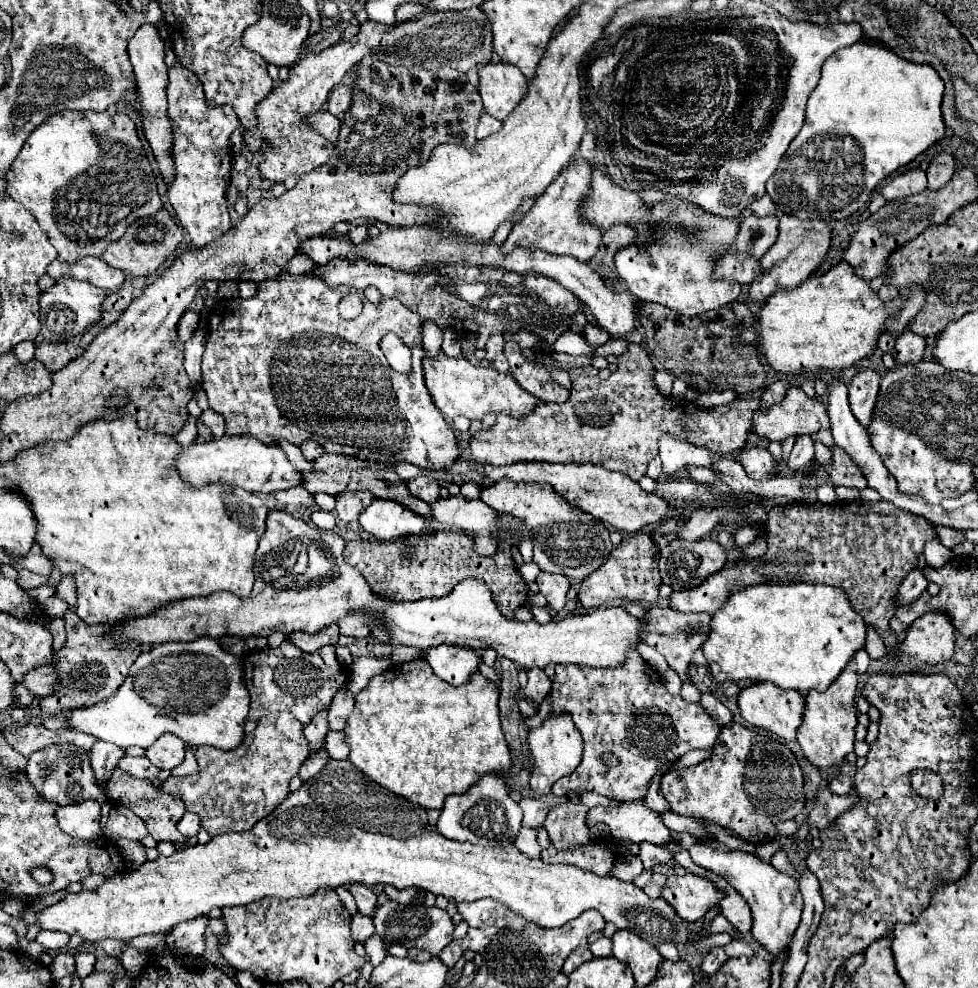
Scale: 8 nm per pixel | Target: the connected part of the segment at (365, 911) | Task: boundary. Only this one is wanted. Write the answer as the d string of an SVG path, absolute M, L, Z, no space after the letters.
M353 883L353 885L349 887L349 891L351 891L351 895L355 897L355 903L357 903L359 913L361 913L361 915L367 915L367 917L373 917L375 907L377 907L377 895L375 895L369 887L365 887L365 885L361 885L361 883Z

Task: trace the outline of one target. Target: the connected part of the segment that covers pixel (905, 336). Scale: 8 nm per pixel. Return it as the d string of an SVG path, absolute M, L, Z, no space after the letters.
M903 331L901 337L897 339L897 345L893 349L893 357L897 363L911 363L911 361L921 361L923 351L925 351L925 335L913 333L913 331Z

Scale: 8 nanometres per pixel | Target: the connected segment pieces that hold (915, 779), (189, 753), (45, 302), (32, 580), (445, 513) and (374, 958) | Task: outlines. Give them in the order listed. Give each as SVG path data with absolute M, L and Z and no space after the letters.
M915 769L911 775L911 789L919 797L939 799L943 794L941 777L929 769Z
M186 745L185 757L185 761L181 765L179 765L179 767L176 767L175 769L171 770L173 776L190 775L198 770L197 759L193 750L188 745Z
M77 279L57 281L51 289L41 293L41 301L39 301L43 339L47 343L65 343L77 335L83 335L87 329L91 329L91 325L95 325L101 319L105 299L107 299L107 291L87 281L77 281Z
M11 563L17 571L19 571L19 575L21 575L21 579L17 581L17 583L21 583L23 585L23 589L27 591L27 589L31 589L31 587L37 587L39 585L45 584L49 581L50 576L43 576L31 573L30 571L25 571L25 569L21 569L19 565L15 565L15 563Z
M449 495L447 499L437 499L431 503L431 517L435 521L447 523L453 529L465 531L465 533L477 533L475 549L483 555L493 555L497 541L499 541L499 529L495 525L497 513L489 509L481 499L465 499L463 495Z
M371 935L367 941L365 941L365 951L369 955L369 961L373 967L377 967L385 957L387 957L387 947L385 943L381 941L379 935Z

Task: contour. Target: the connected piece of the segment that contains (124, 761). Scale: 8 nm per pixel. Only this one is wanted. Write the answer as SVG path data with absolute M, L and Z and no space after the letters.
M125 755L118 762L118 766L123 771L129 771L135 777L145 777L149 781L155 781L157 775L159 775L159 769L153 763L149 763L145 757L141 756L132 757Z

